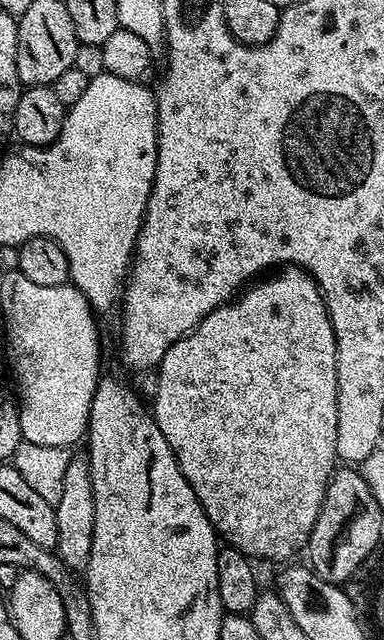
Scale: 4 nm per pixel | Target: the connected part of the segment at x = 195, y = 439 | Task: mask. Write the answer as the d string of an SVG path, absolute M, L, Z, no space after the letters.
M286 269L286 277L280 278L282 281L274 275L268 281L259 280L254 283L259 285L251 284L237 299L213 309L188 336L181 337L166 352L162 364L156 370L158 386L156 395L152 399L152 412L154 422L158 424L164 439L168 439L168 447L172 447L176 455L176 463L184 479L188 479L192 491L196 491L196 499L204 503L218 501L218 510L210 513L210 522L214 525L215 534L229 548L238 549L251 559L259 557L262 561L287 560L286 562L289 562L294 559L289 557L296 556L301 549L303 552L309 546L312 527L316 527L320 507L326 498L326 488L338 461L336 451L338 372L336 371L336 335L332 331L330 316L314 276L307 269L292 273Z

